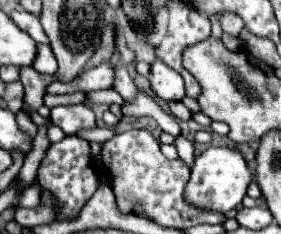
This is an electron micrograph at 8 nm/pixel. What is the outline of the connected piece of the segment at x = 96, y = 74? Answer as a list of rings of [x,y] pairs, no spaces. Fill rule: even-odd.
[[[105,60],[99,66],[93,66],[85,72],[81,72],[71,82],[53,80],[47,86],[47,92],[49,94],[71,94],[71,92],[89,92],[89,90],[99,90],[99,88],[113,88],[113,80],[115,80],[115,68],[109,60]]]

